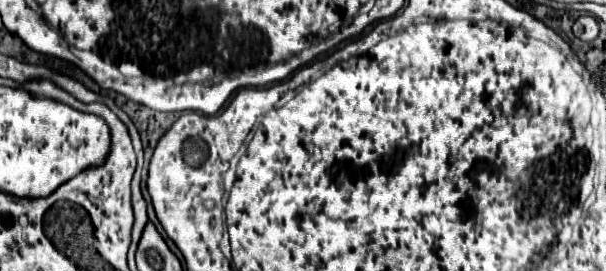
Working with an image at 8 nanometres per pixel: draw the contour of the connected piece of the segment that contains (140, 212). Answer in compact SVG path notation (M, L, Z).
M141 199L141 203L133 203L133 211L135 211L135 225L133 225L133 237L141 237L143 227L147 225L149 217L147 217L147 203L145 199Z

